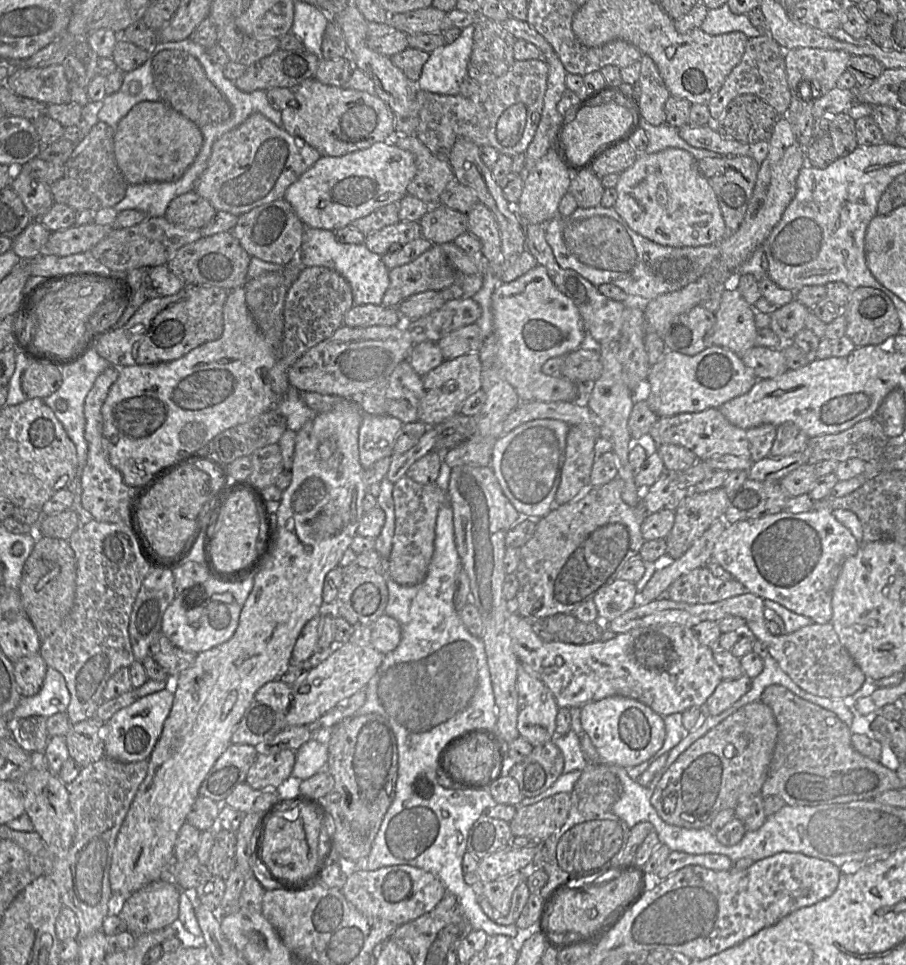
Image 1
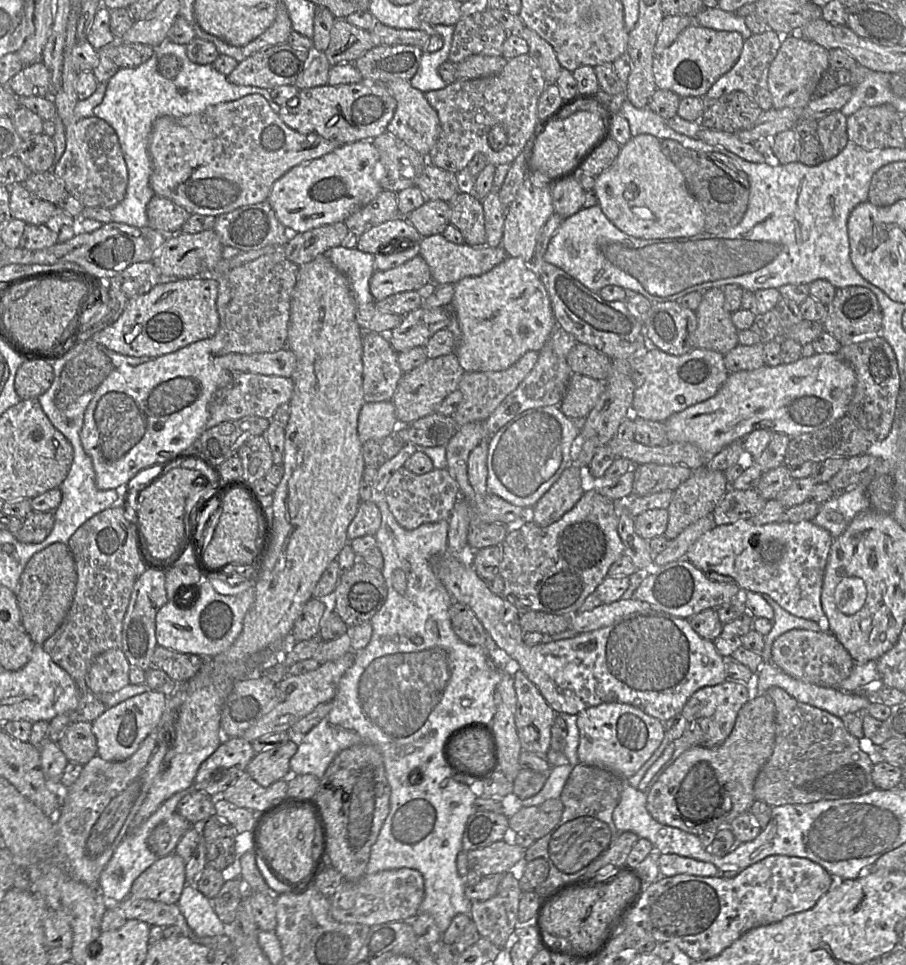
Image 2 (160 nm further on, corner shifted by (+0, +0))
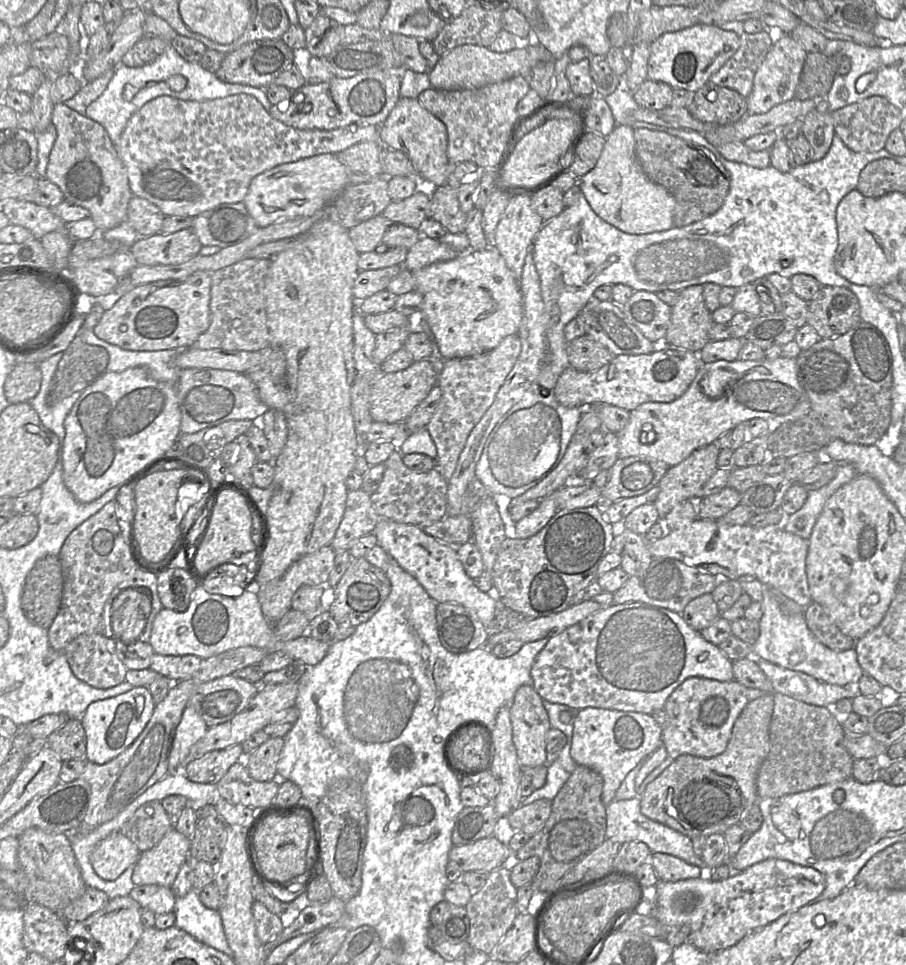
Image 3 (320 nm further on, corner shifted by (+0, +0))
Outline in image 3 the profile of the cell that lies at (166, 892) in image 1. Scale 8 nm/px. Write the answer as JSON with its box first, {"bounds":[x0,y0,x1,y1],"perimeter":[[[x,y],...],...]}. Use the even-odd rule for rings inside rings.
{"bounds":[134,827,190,888],"perimeter":[[[174,827],[150,850],[140,853],[134,865],[135,886],[171,888],[181,866],[189,859],[190,840]]]}

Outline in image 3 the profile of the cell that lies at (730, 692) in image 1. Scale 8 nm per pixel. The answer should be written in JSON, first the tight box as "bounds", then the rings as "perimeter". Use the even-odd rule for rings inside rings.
{"bounds":[661,677,749,758],"perimeter":[[[690,677],[681,683],[666,700],[663,710],[666,721],[661,726],[662,745],[669,757],[692,755],[712,758],[723,753],[731,737],[733,725],[749,703],[747,688],[735,680],[719,682]]]}

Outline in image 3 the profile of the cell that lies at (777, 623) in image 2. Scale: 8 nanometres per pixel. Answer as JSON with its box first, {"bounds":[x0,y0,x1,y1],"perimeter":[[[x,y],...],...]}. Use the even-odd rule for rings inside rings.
{"bounds":[751,587,864,686],"perimeter":[[[763,587],[763,615],[759,621],[760,635],[751,647],[761,659],[792,671],[802,672],[821,682],[845,686],[858,683],[864,674],[857,661],[854,647],[842,652],[836,652],[820,643],[806,625],[804,613],[794,615],[784,614],[774,593]]]}

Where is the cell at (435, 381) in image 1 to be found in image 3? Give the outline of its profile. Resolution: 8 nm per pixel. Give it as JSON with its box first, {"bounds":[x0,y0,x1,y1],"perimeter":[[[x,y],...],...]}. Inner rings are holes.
{"bounds":[369,359,439,422],"perimeter":[[[431,359],[415,361],[408,368],[382,373],[370,384],[369,411],[374,422],[404,422],[438,383],[439,371]]]}

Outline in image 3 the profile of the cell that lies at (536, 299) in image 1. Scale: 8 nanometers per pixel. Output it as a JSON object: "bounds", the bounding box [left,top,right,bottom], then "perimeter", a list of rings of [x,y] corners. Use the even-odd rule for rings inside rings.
{"bounds":[411,246,523,360],"perimeter":[[[494,246],[469,250],[453,260],[436,262],[411,272],[416,280],[415,291],[423,297],[420,315],[413,321],[421,319],[425,323],[426,331],[438,346],[443,360],[482,354],[497,347],[505,337],[517,334],[523,317],[519,281]]]}

